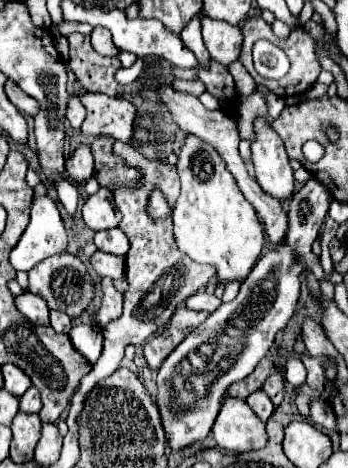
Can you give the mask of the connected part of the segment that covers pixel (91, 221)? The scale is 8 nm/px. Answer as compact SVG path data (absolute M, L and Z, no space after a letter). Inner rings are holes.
M100 187L94 195L86 199L82 207L82 217L92 231L112 229L112 227L118 227L120 223L120 211L116 211L110 191L106 187Z

